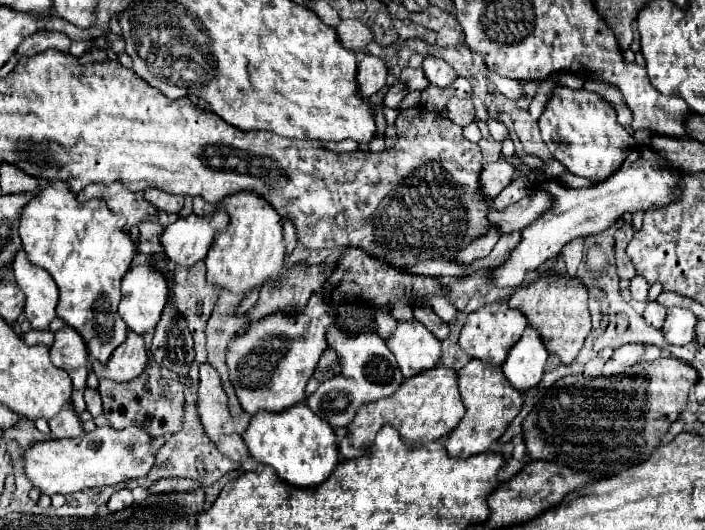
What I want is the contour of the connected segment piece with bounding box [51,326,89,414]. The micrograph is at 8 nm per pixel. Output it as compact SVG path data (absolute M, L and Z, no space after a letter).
M65 326L63 330L55 332L55 342L51 346L51 362L63 370L73 380L73 404L77 414L85 410L85 400L83 392L87 388L85 380L89 374L89 350L87 344L83 342L83 336L71 328Z

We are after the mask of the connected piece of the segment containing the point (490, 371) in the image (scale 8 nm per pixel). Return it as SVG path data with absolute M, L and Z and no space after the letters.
M471 360L457 372L457 378L459 378L459 392L467 412L463 420L457 424L457 428L443 440L443 444L451 458L469 458L473 454L487 452L503 436L511 420L519 414L523 406L523 396L509 386L501 368L487 366L481 360Z

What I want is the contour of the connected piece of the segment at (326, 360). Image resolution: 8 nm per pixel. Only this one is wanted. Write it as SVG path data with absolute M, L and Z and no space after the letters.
M327 346L327 348L325 348L325 352L323 352L317 368L319 368L321 372L331 370L333 374L341 374L341 360L339 360L337 352L333 350L333 346Z

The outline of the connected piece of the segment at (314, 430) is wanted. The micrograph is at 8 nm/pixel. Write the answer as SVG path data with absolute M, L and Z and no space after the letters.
M305 402L281 414L255 414L249 422L249 428L243 432L243 440L249 448L249 454L257 462L273 466L279 478L285 478L285 482L291 486L319 486L325 482L325 478L329 478L339 462L339 446L333 428L325 420L321 422L321 418L317 418Z

